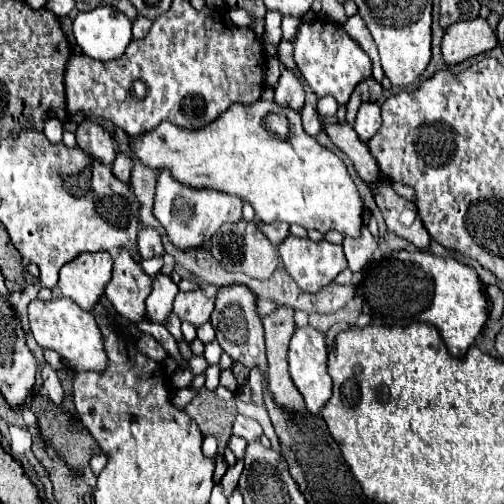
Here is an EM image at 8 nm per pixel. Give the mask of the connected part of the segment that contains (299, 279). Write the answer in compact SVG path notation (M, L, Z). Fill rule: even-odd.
M289 234L279 246L279 258L285 266L285 270L289 272L289 276L297 282L297 286L305 292L319 292L321 288L325 288L327 284L331 284L331 280L347 268L347 260L343 254L343 246L339 244L331 244L327 240L321 242L313 242L309 238L297 238L293 234Z

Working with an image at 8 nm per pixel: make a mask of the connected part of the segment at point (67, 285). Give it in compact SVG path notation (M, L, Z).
M109 252L79 254L59 272L57 286L61 296L71 298L85 312L97 312L97 306L103 304L105 286L111 280L111 270L113 260Z

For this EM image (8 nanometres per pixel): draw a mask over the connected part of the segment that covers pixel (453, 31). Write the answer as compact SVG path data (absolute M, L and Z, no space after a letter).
M475 18L469 22L457 22L445 30L441 54L447 66L455 66L495 46L497 46L495 32L483 18Z

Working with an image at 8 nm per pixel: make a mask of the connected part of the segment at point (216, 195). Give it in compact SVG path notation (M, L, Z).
M161 172L157 178L153 216L161 222L171 244L179 250L201 248L205 242L209 242L209 238L217 232L217 228L241 220L241 208L243 202L237 200L237 196L233 198L221 192L197 192L193 188L185 188L177 184L169 176L169 172Z

